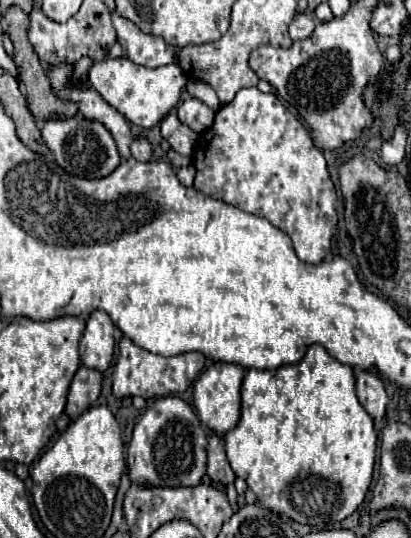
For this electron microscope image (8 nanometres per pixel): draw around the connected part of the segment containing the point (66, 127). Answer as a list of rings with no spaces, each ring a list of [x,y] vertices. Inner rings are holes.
[[[80,113],[70,119],[46,121],[42,129],[42,139],[54,153],[56,163],[64,167],[68,173],[78,175],[78,177],[100,179],[100,177],[110,175],[120,163],[120,155],[118,155],[118,149],[116,149],[116,143],[110,131],[106,131],[106,127],[98,121],[84,119]]]

